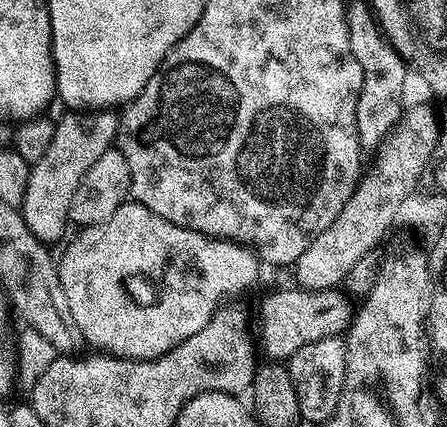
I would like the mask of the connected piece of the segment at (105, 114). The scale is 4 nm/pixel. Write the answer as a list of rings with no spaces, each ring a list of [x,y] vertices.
[[[69,110],[64,114],[68,115],[55,120],[54,138],[51,139],[50,146],[47,147],[45,155],[37,163],[31,164],[28,172],[28,184],[26,185],[26,197],[18,208],[20,214],[24,217],[26,225],[30,229],[30,233],[34,233],[34,237],[45,245],[52,245],[55,239],[62,238],[64,230],[70,227],[70,220],[68,218],[70,201],[74,201],[74,193],[78,189],[82,177],[90,169],[90,165],[94,165],[94,161],[98,161],[98,157],[102,157],[102,153],[109,151],[113,144],[117,142],[120,134],[121,116],[115,110]]]

